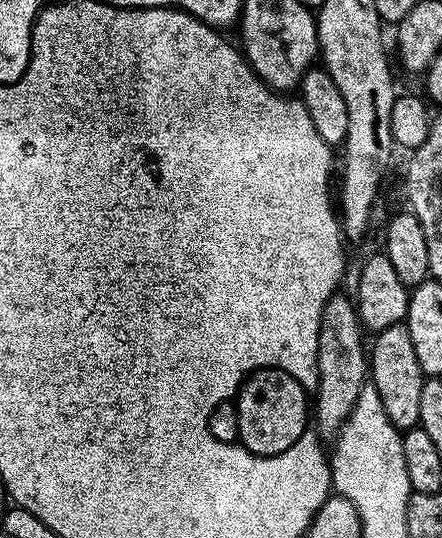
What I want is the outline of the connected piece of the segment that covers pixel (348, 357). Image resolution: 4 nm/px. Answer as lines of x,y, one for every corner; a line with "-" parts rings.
336,292
331,295
331,299
325,304
325,308
321,312
321,328
319,329
319,339
317,340
317,372
319,373
319,389
313,398
313,422
315,422
319,427
317,427
318,433
320,435
326,436
326,434
334,435
336,432
344,429
347,417
355,410
355,405
359,402
359,397
363,394
363,385
366,387
369,382
369,354
365,349
365,342
363,346
363,337
365,337
365,331
363,326
359,323
359,312
355,309
354,301
350,297
347,298
343,295
343,292

